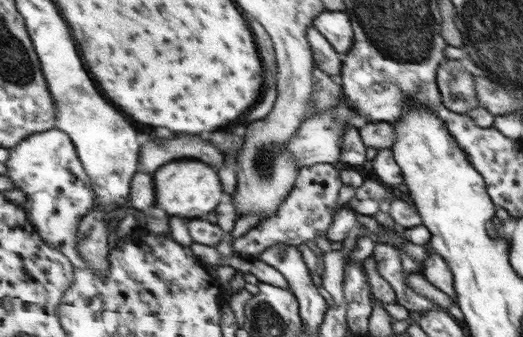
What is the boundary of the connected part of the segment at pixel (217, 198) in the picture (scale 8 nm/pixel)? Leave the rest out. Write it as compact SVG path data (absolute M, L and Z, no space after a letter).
M178 161L162 167L156 173L156 189L158 189L157 209L164 209L169 216L189 220L204 218L205 215L216 212L225 194L218 169L206 165L204 161Z

